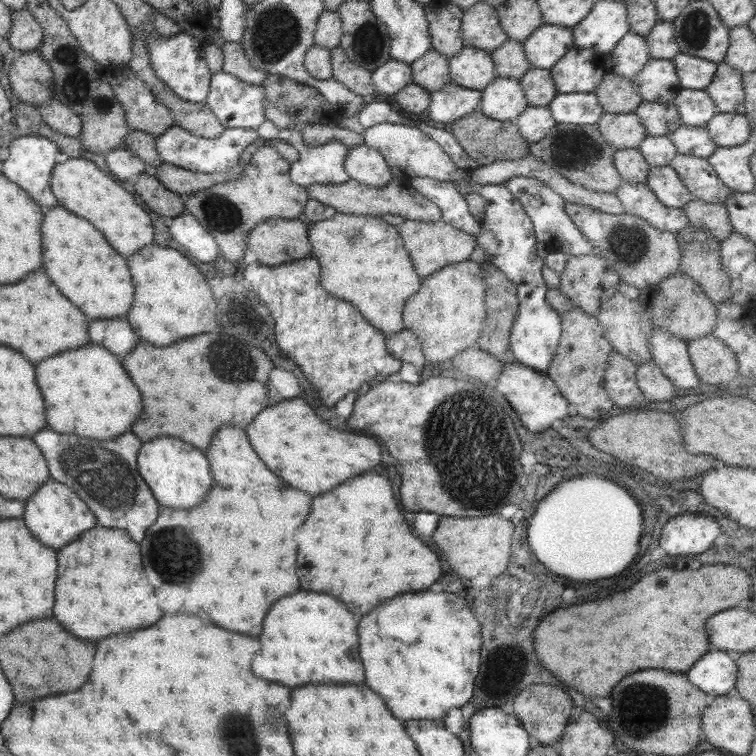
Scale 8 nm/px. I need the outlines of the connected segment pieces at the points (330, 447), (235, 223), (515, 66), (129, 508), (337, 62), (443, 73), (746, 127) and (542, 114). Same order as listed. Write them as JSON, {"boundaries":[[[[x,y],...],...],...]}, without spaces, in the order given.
{"boundaries":[[[[301,398],[283,400],[271,408],[263,408],[244,431],[259,460],[263,460],[275,476],[291,488],[303,490],[311,496],[325,492],[347,478],[359,476],[381,460],[379,444],[373,438],[341,434],[329,428]]],[[[259,147],[236,180],[217,183],[183,197],[185,212],[194,216],[213,237],[219,260],[242,260],[246,252],[245,236],[258,222],[272,218],[302,218],[309,198],[303,187],[291,182],[289,167],[290,163],[283,160],[274,147]]],[[[507,39],[499,48],[491,52],[489,56],[497,77],[507,77],[518,80],[530,67],[522,50],[522,43]]],[[[49,428],[39,430],[33,436],[33,442],[37,444],[37,448],[41,450],[47,468],[49,468],[49,476],[70,488],[77,496],[87,504],[87,508],[95,517],[95,524],[106,528],[122,529],[127,532],[131,540],[139,542],[142,540],[147,528],[155,521],[158,515],[158,504],[153,498],[150,488],[143,482],[139,476],[136,466],[136,455],[141,442],[131,434],[125,432],[119,438],[111,438],[101,442],[99,439],[81,438],[81,436],[67,436],[67,434],[55,434]]],[[[338,48],[330,50],[332,79],[348,88],[351,92],[364,98],[376,92],[371,84],[371,72],[353,64]]],[[[432,50],[426,51],[413,61],[409,68],[412,83],[424,88],[428,93],[435,92],[450,82],[447,58]]],[[[718,112],[704,127],[717,147],[734,147],[747,141],[751,126],[741,113]]],[[[525,107],[513,121],[520,135],[528,142],[541,140],[556,125],[547,107]]]]}

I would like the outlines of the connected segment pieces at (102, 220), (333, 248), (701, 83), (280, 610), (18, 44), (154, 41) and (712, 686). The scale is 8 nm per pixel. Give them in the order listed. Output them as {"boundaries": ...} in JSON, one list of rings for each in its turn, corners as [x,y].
{"boundaries":[[[[69,157],[61,163],[55,163],[51,170],[49,186],[49,190],[57,199],[57,205],[91,222],[113,247],[115,253],[121,254],[123,258],[131,256],[143,246],[150,246],[153,242],[151,218],[139,208],[139,204],[135,204],[131,194],[127,194],[119,184],[111,180],[110,174],[95,168],[92,162]]],[[[335,213],[308,229],[308,241],[320,266],[321,286],[327,294],[355,306],[361,316],[387,337],[404,328],[402,307],[421,286],[396,226],[380,217]]],[[[679,53],[671,62],[681,89],[704,90],[715,74],[714,63],[696,56]]],[[[295,592],[277,600],[263,618],[259,642],[261,648],[251,658],[251,670],[253,676],[259,676],[261,680],[269,680],[289,688],[305,684],[351,684],[343,680],[363,680],[363,666],[357,654],[357,622],[353,620],[353,614],[349,614],[345,606],[331,596],[315,592]]],[[[26,8],[11,10],[11,28],[6,39],[19,53],[32,52],[41,46],[43,32]]],[[[143,26],[143,41],[147,48],[149,66],[153,69],[155,76],[186,103],[203,103],[209,92],[210,76],[212,75],[203,59],[203,41],[198,41],[186,32],[163,38],[151,26]]],[[[707,652],[687,670],[687,680],[708,697],[727,694],[735,686],[735,662],[725,652]]]]}

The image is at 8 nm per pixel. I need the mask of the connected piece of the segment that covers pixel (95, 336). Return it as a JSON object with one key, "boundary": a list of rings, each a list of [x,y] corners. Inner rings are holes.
{"boundary":[[[126,317],[101,318],[88,324],[88,342],[107,349],[111,354],[127,354],[139,340]]]}

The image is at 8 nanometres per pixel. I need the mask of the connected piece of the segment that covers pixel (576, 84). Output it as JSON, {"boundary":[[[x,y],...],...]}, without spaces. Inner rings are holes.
{"boundary":[[[572,47],[549,70],[559,94],[591,93],[607,72],[605,57],[591,49]]]}

